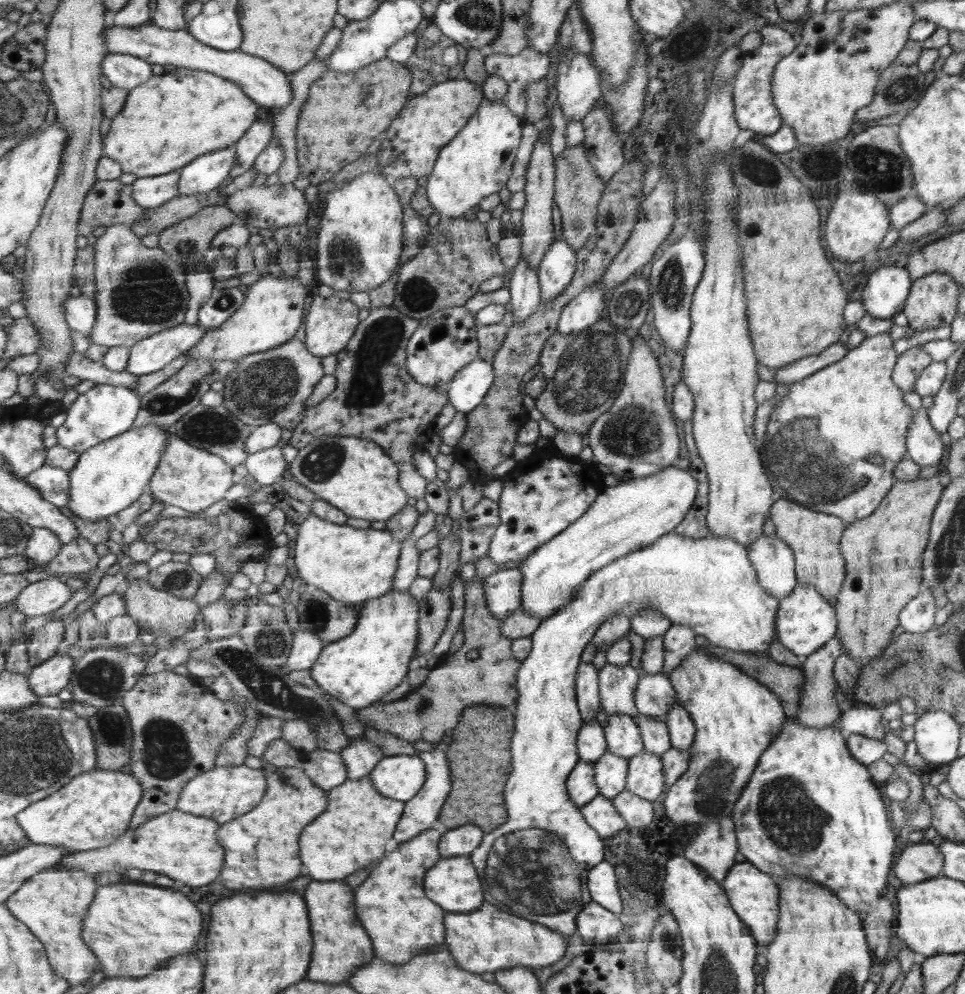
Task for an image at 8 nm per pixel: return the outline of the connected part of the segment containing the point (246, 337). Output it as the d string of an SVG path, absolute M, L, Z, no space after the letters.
M298 275L293 277L261 276L258 281L245 289L245 302L225 326L210 329L205 340L188 352L193 360L234 360L240 361L246 356L258 352L270 351L289 343L304 320L304 300L310 296L306 287L300 283Z

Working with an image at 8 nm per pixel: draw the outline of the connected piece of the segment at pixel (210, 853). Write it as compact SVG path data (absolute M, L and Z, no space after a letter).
M182 810L170 812L149 820L140 828L131 828L112 846L89 851L78 851L62 860L58 868L84 870L90 874L110 872L110 870L130 870L130 868L144 868L168 874L176 880L184 880L190 886L208 886L216 878L220 878L220 864L224 868L224 846L218 844L218 830L222 826L217 820L206 816L197 816Z

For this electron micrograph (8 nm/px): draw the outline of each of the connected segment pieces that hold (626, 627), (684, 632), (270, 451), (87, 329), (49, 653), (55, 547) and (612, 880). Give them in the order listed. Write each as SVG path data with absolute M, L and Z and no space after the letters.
M624 614L614 616L612 619L606 620L605 624L602 624L591 640L591 643L597 649L592 662L598 671L602 670L607 662L605 651L608 651L621 636L626 635L626 632L629 632L631 627L632 620L628 616L624 616Z
M673 624L663 635L663 640L665 646L665 666L661 672L665 675L669 675L674 668L680 666L686 655L700 644L694 630L680 624Z
M278 445L249 454L243 464L246 465L249 475L256 480L258 486L268 486L283 480L287 477L289 469L282 448Z
M86 294L72 296L66 302L66 314L71 328L82 333L88 340L93 336L98 325L98 310L98 301L95 297Z
M54 618L50 624L35 631L29 644L32 668L54 658L59 653L64 636L67 636L67 633L63 618Z
M36 527L29 542L28 555L34 561L33 568L46 568L63 551L64 543L57 532L48 527Z
M603 861L602 864L596 864L584 878L591 900L610 909L610 912L622 912L624 908L618 894L616 876L618 874L614 872L614 866Z

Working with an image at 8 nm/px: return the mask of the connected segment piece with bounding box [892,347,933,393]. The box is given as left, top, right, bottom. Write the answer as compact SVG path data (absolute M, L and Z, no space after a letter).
M920 348L906 350L894 367L893 384L903 392L914 391L917 378L932 362L932 358Z

